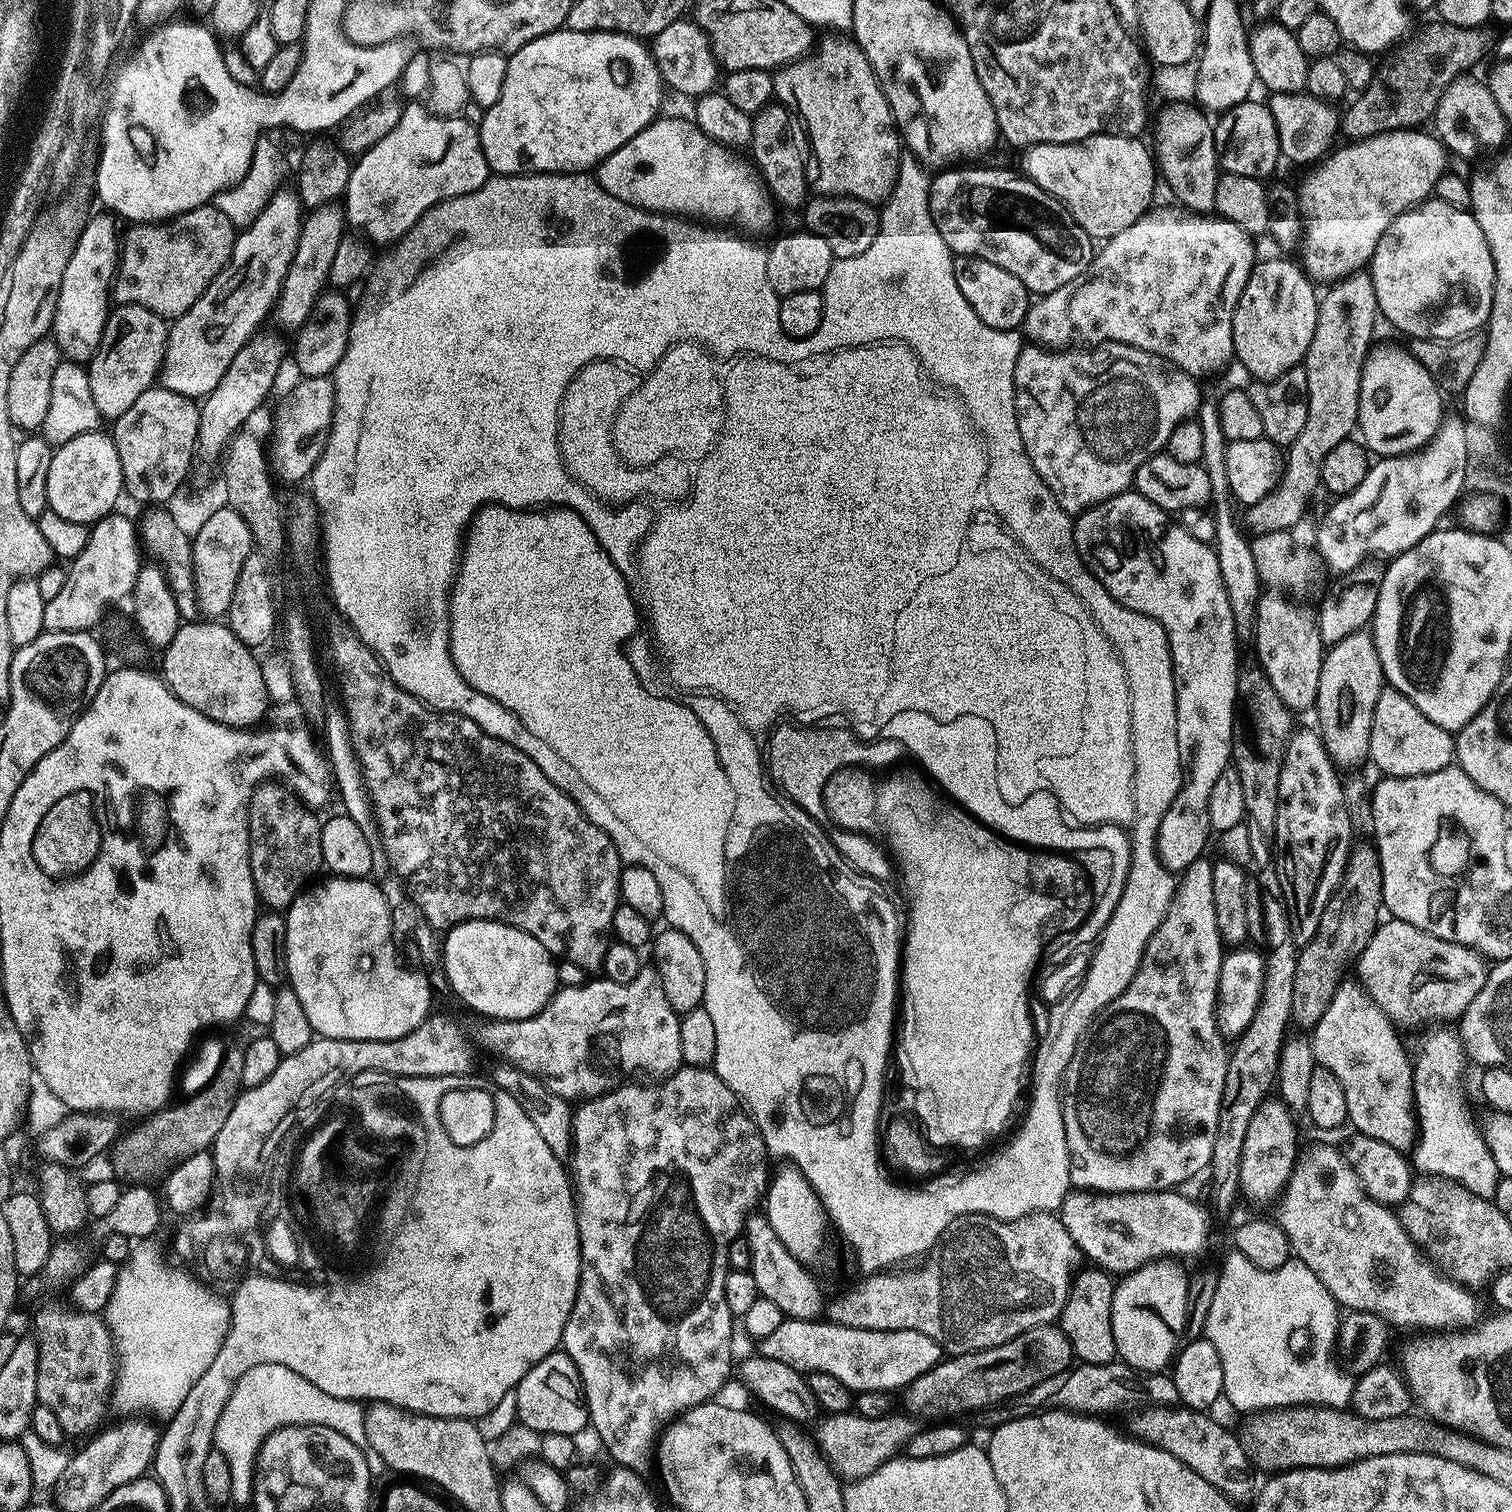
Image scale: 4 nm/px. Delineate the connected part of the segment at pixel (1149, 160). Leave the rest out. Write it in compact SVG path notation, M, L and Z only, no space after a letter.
M1091 136L1085 140L1075 140L1069 144L1032 144L1023 149L1024 168L1027 179L1034 181L1039 188L1046 190L1086 230L1093 241L1103 242L1114 234L1122 234L1126 226L1134 226L1138 218L1153 207L1152 195L1156 192L1158 167L1150 148L1143 144L1143 139L1134 136Z

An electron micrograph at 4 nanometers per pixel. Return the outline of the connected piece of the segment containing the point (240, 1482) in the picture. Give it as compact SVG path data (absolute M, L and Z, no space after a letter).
M263 1364L254 1366L236 1384L230 1402L226 1402L226 1410L222 1410L222 1418L218 1418L215 1447L226 1456L230 1466L232 1491L253 1491L256 1482L256 1459L268 1438L280 1428L292 1426L326 1426L330 1430L338 1430L342 1438L350 1438L354 1446L364 1449L366 1466L370 1474L383 1476L385 1464L377 1451L368 1447L366 1438L365 1405L355 1400L334 1398L330 1394L318 1390L311 1382L306 1382L302 1374L294 1374L294 1370L286 1370L286 1366Z

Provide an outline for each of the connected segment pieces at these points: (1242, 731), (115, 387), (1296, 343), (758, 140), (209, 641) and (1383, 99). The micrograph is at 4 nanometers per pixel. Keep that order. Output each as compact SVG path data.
M1259 666L1248 668L1245 672L1243 669L1239 673L1238 708L1240 713L1236 725L1232 727L1232 759L1230 764L1231 767L1238 770L1238 778L1242 778L1242 790L1246 801L1244 819L1250 830L1252 864L1268 866L1274 860L1276 827L1278 826L1278 778L1282 774L1282 762L1294 731L1294 725L1292 725L1294 713L1292 709L1286 706L1286 702L1282 702L1282 698L1278 696L1278 690L1274 690L1274 686L1270 686L1264 669Z
M121 304L109 311L98 350L86 364L90 390L94 393L94 402L98 405L101 417L108 419L109 416L109 421L115 422L122 414L126 414L126 410L130 410L130 406L134 406L134 402L138 402L139 396L147 388L153 387L159 381L164 366L164 356L168 350L169 327L169 321L163 316L154 314L137 304Z
M1261 259L1254 267L1242 294L1238 298L1238 306L1232 319L1232 351L1235 359L1249 372L1249 377L1257 380L1273 380L1278 374L1286 374L1286 370L1303 365L1306 350L1310 350L1310 342L1314 338L1318 292L1315 292L1313 281L1299 263L1291 264L1291 259Z
M773 102L752 116L752 143L750 153L756 159L755 171L762 181L767 195L772 196L784 208L803 209L810 196L806 156L796 145L796 136L792 133L794 117L783 104Z
M200 618L195 623L181 623L178 634L163 649L164 672L162 679L168 688L186 706L198 710L198 714L206 714L214 722L222 722L231 728L251 729L270 709L266 682L262 678L260 660L257 653L232 633L224 622L213 622L208 618Z
M1443 22L1435 23L1426 29L1413 44L1405 43L1399 49L1400 61L1389 66L1388 73L1384 76L1385 85L1380 84L1381 82L1374 82L1367 91L1359 93L1355 97L1356 101L1345 112L1342 112L1338 120L1338 128L1343 135L1344 132L1348 135L1349 141L1366 140L1372 136L1381 136L1384 132L1397 132L1403 128L1416 130L1427 125L1424 123L1427 120L1429 123L1436 115L1438 98L1442 98L1446 86L1450 86L1450 82L1454 82L1460 76L1471 73L1472 67L1487 52L1490 52L1490 40L1488 44L1487 31L1484 28L1459 28Z

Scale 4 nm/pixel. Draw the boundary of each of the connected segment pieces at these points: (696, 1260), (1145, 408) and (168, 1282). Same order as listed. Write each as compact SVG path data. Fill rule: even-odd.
M681 1066L675 1072L665 1075L661 1084L628 1084L632 1082L624 1082L615 1088L611 1088L609 1092L603 1092L601 1096L594 1096L585 1099L583 1102L575 1105L572 1114L572 1143L574 1151L570 1157L572 1163L571 1171L574 1173L574 1195L576 1198L576 1221L578 1222L578 1234L580 1235L580 1285L578 1286L578 1294L576 1301L572 1307L570 1318L566 1322L566 1330L564 1331L564 1339L562 1341L562 1350L572 1361L574 1366L578 1366L578 1374L580 1375L580 1385L584 1387L584 1405L588 1408L588 1422L591 1431L596 1431L598 1439L604 1443L604 1448L610 1455L616 1459L617 1465L625 1468L643 1469L643 1464L650 1460L650 1453L653 1451L654 1445L657 1443L658 1437L669 1423L682 1415L683 1412L689 1412L691 1408L695 1408L697 1404L706 1404L713 1399L712 1396L724 1383L728 1380L728 1375L733 1375L734 1360L732 1364L732 1324L734 1318L730 1314L730 1306L726 1306L726 1274L729 1272L728 1267L728 1247L730 1242L734 1242L741 1235L744 1228L744 1222L749 1214L753 1211L752 1208L761 1203L762 1197L767 1193L768 1182L770 1179L770 1171L768 1172L768 1163L770 1157L768 1148L764 1145L764 1139L751 1116L742 1107L740 1100L730 1090L730 1086L726 1086L726 1082L722 1082L722 1078L718 1078L718 1074L711 1067L705 1066L702 1068L693 1068L691 1066Z
M1032 342L1021 347L1014 366L1018 434L1022 434L1024 449L1030 462L1034 462L1034 470L1038 470L1042 482L1046 482L1046 486L1050 486L1054 498L1058 498L1058 506L1062 506L1062 510L1066 510L1069 514L1079 514L1085 512L1087 508L1091 508L1092 505L1101 504L1104 500L1114 498L1133 487L1138 466L1142 466L1142 462L1146 462L1157 452L1165 451L1170 434L1174 434L1174 426L1189 419L1199 409L1202 395L1200 396L1200 390L1196 384L1198 384L1197 377L1191 376L1189 372L1182 371L1169 360L1163 360L1161 356L1155 356L1146 350L1138 350L1134 346L1107 343L1095 346L1069 346L1063 350L1053 350Z
M133 1247L128 1261L119 1265L116 1285L102 1313L118 1349L119 1383L123 1387L125 1384L128 1388L136 1388L137 1398L144 1400L150 1412L171 1414L182 1406L182 1398L190 1394L190 1386L194 1386L194 1382L202 1378L206 1366L214 1362L214 1354L218 1354L228 1325L232 1323L229 1301L215 1296L205 1283L196 1280L180 1270L167 1268L158 1249Z

